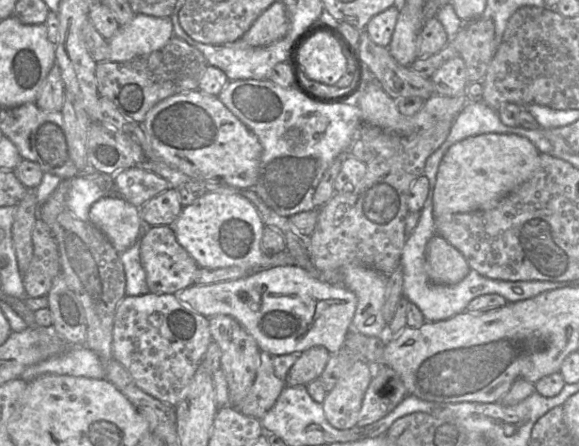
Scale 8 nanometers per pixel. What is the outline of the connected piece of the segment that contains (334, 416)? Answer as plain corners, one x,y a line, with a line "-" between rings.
355,361
323,401
324,415
331,426
346,430
356,426
365,392
374,375
374,365

